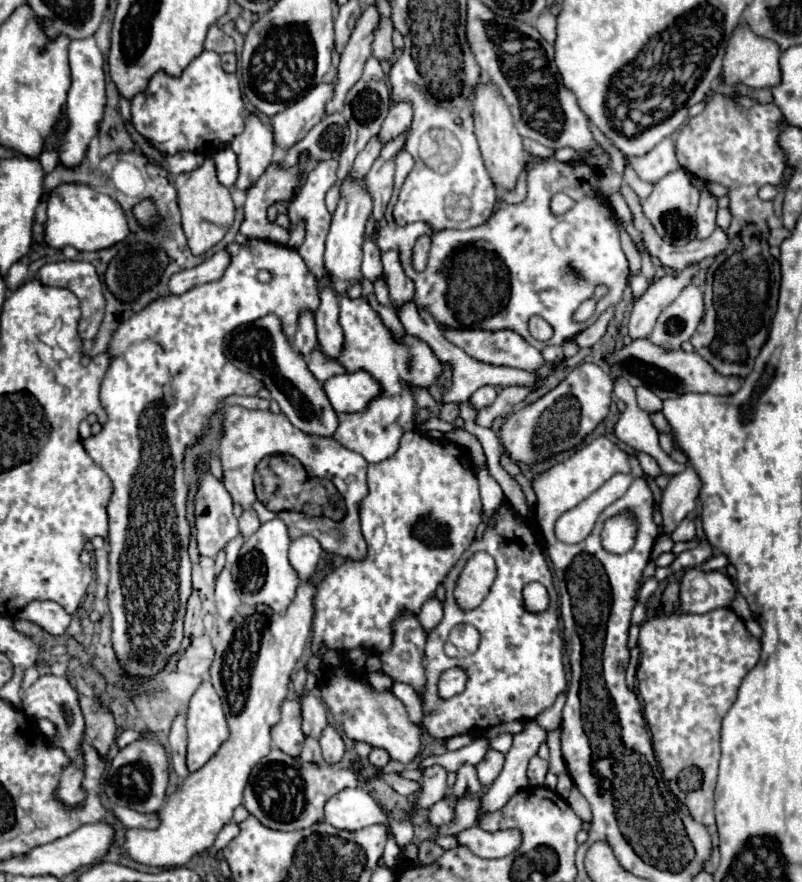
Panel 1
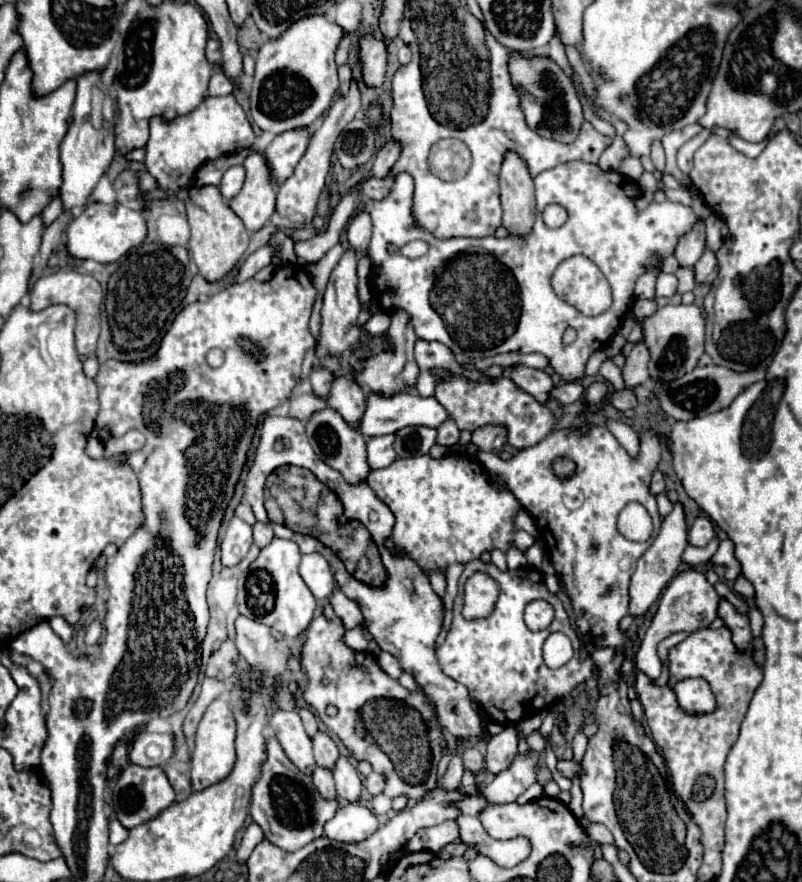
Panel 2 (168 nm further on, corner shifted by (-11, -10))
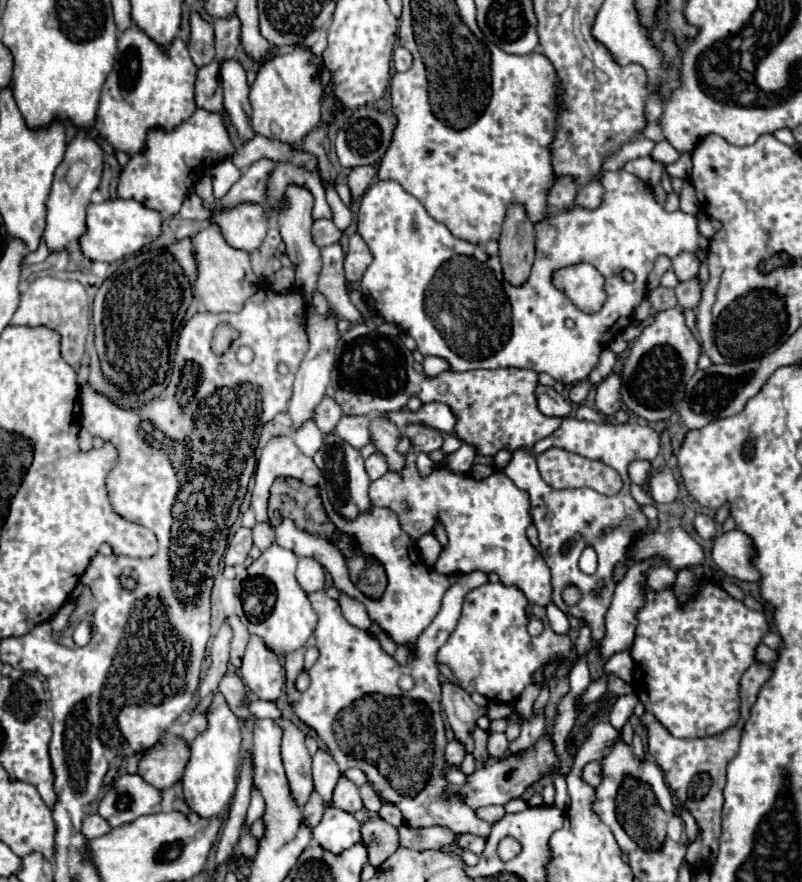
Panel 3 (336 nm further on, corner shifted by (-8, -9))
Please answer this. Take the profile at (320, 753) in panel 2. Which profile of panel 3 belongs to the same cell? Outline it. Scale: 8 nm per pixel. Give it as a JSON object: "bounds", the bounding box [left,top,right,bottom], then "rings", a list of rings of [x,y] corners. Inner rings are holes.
{"bounds":[312,749,342,807],"rings":[[[320,749],[312,759],[312,771],[314,771],[314,789],[320,793],[326,807],[332,803],[332,791],[342,777],[336,761],[330,757],[328,751]]]}

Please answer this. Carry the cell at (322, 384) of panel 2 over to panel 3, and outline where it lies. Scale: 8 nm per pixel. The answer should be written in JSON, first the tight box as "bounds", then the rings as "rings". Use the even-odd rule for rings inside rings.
{"bounds":[314,397,342,435],"rings":[[[324,397],[324,401],[318,405],[316,409],[316,417],[314,417],[314,423],[318,425],[318,429],[328,435],[328,433],[334,433],[336,431],[336,425],[342,417],[342,411],[340,411],[340,405],[336,405],[334,399],[330,397]]]}

